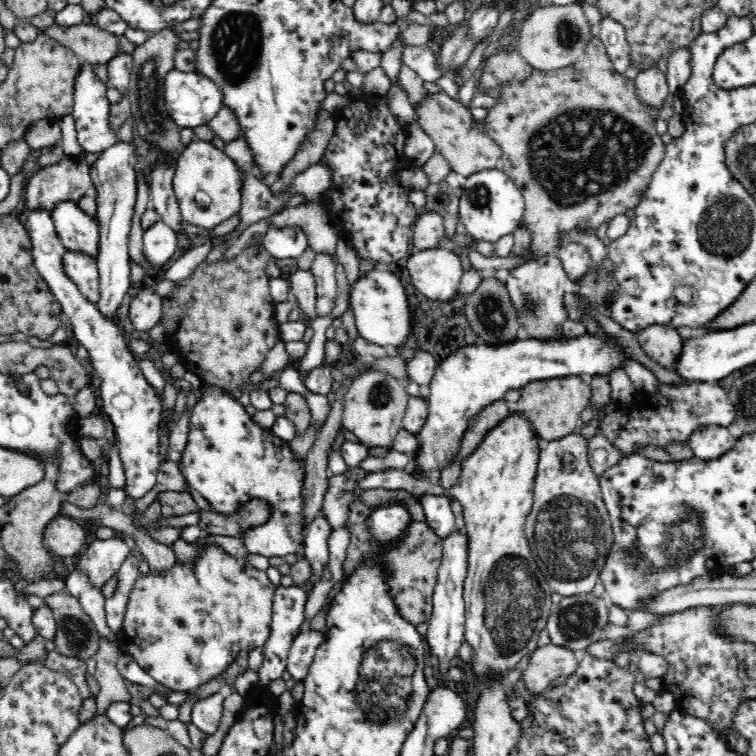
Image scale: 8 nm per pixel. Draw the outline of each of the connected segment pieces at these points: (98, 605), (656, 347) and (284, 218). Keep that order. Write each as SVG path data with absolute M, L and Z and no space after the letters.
M74 569L69 575L64 578L66 585L66 592L78 600L80 607L90 617L94 623L96 630L102 634L110 637L110 639L118 640L118 636L114 632L110 632L106 624L105 617L105 597L102 594L102 589L88 577L86 571L82 569Z
M653 325L637 335L642 350L658 366L676 372L683 352L684 340L676 329Z
M309 201L306 206L300 208L290 208L274 214L270 226L274 225L300 227L308 235L308 242L315 252L330 251L336 255L335 246L339 227L318 210L314 201Z

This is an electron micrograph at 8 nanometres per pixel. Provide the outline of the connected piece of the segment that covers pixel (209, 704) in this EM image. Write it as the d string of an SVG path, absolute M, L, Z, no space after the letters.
M224 691L197 700L191 709L191 723L204 734L214 734L219 727L224 710Z

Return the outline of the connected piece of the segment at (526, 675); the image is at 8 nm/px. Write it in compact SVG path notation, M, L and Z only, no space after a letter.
M552 643L536 647L521 669L520 682L529 694L536 696L548 690L562 674L570 676L577 664L569 648Z

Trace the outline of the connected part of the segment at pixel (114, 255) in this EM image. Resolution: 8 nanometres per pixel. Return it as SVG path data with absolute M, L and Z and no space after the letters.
M123 141L118 142L99 152L97 159L89 166L89 175L91 182L96 190L96 210L95 219L97 220L99 230L99 249L97 254L99 283L100 283L100 300L96 306L104 316L110 318L113 322L113 316L119 315L122 298L126 296L126 291L131 286L130 281L130 251L128 251L128 242L130 230L132 228L132 218L137 200L137 171L136 171L136 154L135 150Z

